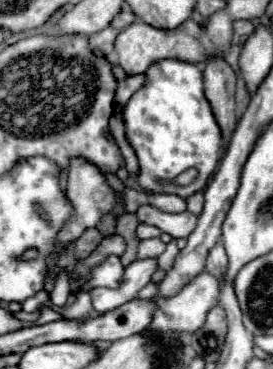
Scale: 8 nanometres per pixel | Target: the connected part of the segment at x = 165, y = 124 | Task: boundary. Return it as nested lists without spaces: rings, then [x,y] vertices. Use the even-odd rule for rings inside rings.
[[[161,59],[155,61],[145,71],[145,85],[123,109],[125,121],[125,137],[137,153],[139,173],[133,179],[147,193],[175,193],[187,199],[191,193],[201,191],[207,185],[209,175],[215,171],[219,163],[221,151],[221,131],[209,107],[209,101],[203,93],[203,71],[201,65],[177,61],[177,59]],[[195,167],[199,175],[193,183],[185,187],[177,187],[171,181],[179,173]]]

